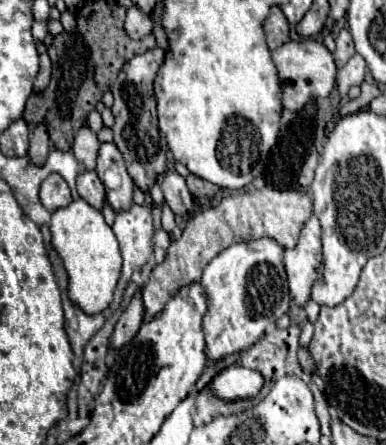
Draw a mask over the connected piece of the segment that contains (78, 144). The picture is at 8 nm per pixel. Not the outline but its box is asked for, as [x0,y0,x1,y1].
[72,126,100,170]

